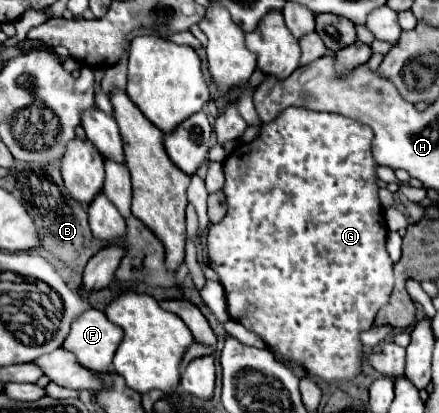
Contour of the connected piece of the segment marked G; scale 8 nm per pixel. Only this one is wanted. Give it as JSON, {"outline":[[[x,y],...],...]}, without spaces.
{"outline":[[[286,108],[274,122],[262,124],[258,138],[254,138],[248,144],[240,144],[224,162],[224,194],[228,200],[228,214],[222,218],[222,222],[212,224],[208,230],[208,256],[212,258],[212,268],[220,276],[220,282],[224,286],[226,298],[228,298],[228,312],[230,316],[246,326],[250,332],[258,334],[268,348],[272,348],[276,354],[304,366],[304,370],[310,376],[320,376],[324,380],[352,380],[360,374],[362,366],[362,344],[358,340],[360,332],[370,330],[376,312],[388,302],[388,296],[394,286],[394,274],[392,274],[392,260],[386,252],[386,224],[384,224],[384,210],[378,200],[378,184],[376,184],[376,164],[370,152],[372,144],[372,128],[352,120],[344,118],[340,114],[328,114],[328,112],[310,112],[306,108]]]}

